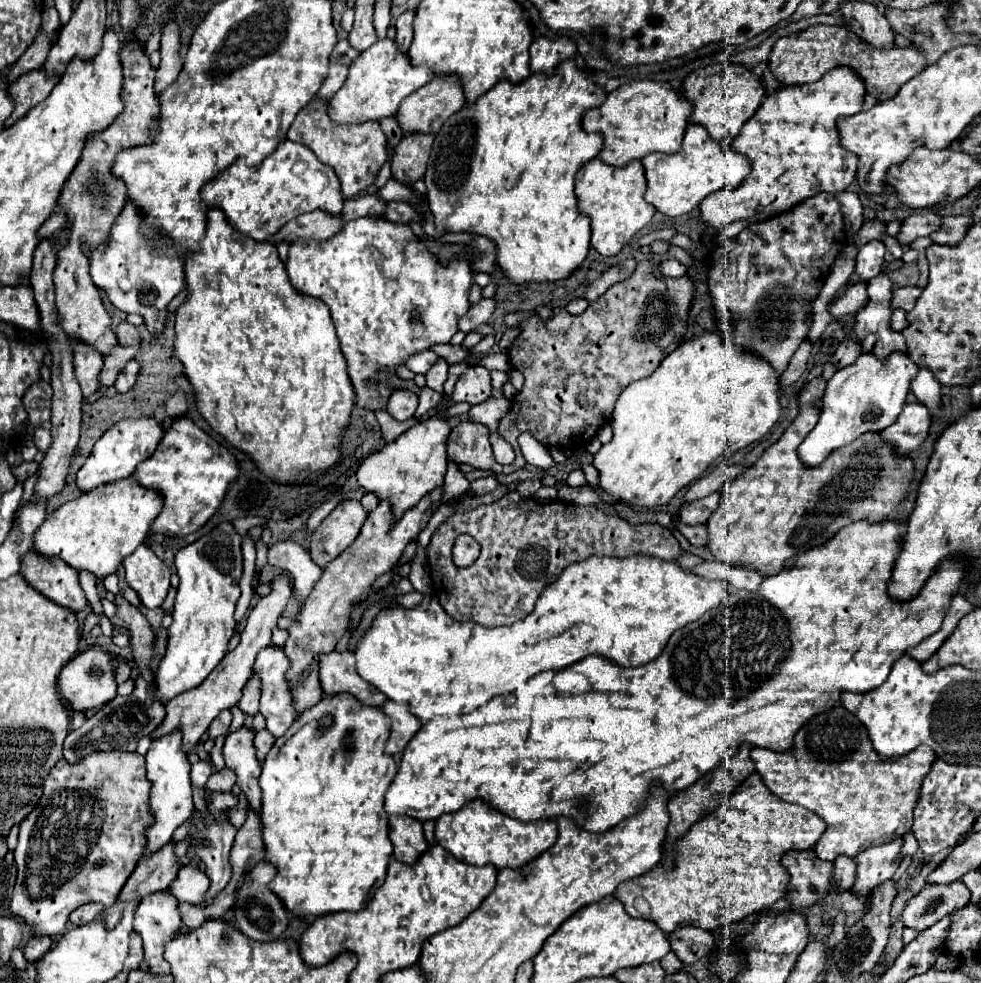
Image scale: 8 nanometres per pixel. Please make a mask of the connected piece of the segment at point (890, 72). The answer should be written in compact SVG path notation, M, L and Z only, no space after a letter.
M823 24L779 38L769 56L769 68L783 86L799 86L807 82L815 82L825 72L837 66L851 68L863 80L865 84L863 110L869 110L877 102L895 96L907 80L917 76L925 68L925 56L915 46L905 50L903 48L879 50L867 44L865 40L861 40L859 36L855 36L855 32L847 30L845 26L823 26Z

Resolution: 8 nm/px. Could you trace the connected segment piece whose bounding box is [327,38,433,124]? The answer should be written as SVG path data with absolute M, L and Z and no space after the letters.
M379 40L351 62L347 82L329 100L327 114L335 124L363 124L367 120L381 120L393 116L401 100L419 90L431 78L433 76L431 72L427 72L427 68L411 68L411 62L407 60L407 56L397 52L393 40Z

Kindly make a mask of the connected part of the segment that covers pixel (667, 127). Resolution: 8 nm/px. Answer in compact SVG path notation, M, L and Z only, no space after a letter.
M637 80L623 84L621 88L607 94L607 100L601 106L587 110L583 114L581 126L585 132L599 132L603 136L603 150L599 152L599 160L609 166L625 166L651 152L679 152L689 114L691 104L687 104L683 94L673 90L667 82Z

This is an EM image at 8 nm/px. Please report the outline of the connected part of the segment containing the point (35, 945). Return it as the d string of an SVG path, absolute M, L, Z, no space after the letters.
M45 936L45 938L31 938L31 940L27 942L27 948L25 948L25 958L27 958L29 962L37 960L37 958L43 956L45 952L49 952L51 944L53 944L53 940L47 940L47 936Z

